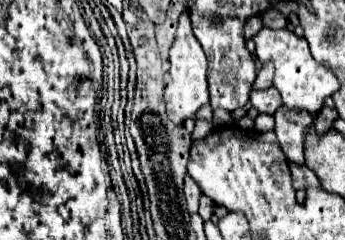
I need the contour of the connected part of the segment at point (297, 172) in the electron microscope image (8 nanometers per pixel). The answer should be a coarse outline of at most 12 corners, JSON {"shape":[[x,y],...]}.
{"shape":[[290,162],[294,188],[320,186],[314,170]]}

